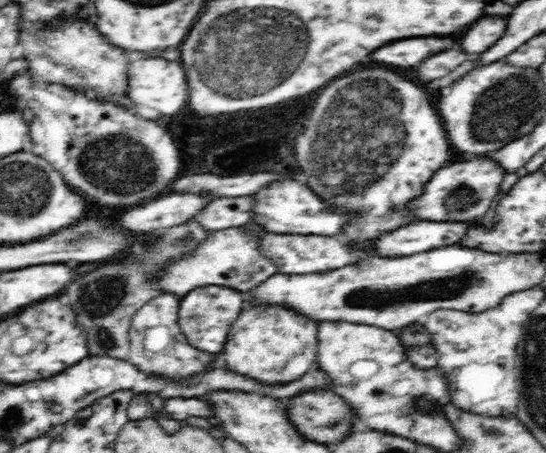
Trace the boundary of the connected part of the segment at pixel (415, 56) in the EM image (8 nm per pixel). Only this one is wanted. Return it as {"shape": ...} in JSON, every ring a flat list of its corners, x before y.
{"shape":[[416,37,390,43,374,53,376,61,382,61,392,67,418,67,430,55,440,51,448,51,455,47,454,39,450,37]]}

